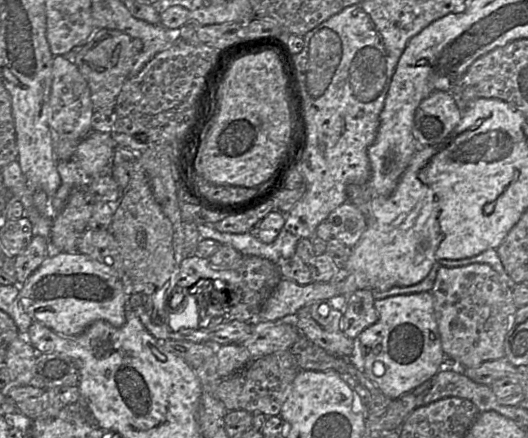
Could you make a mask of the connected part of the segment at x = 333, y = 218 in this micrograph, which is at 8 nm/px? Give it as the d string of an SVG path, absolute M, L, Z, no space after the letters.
M346 201L334 209L326 219L332 238L352 248L366 228L364 213L353 203Z

